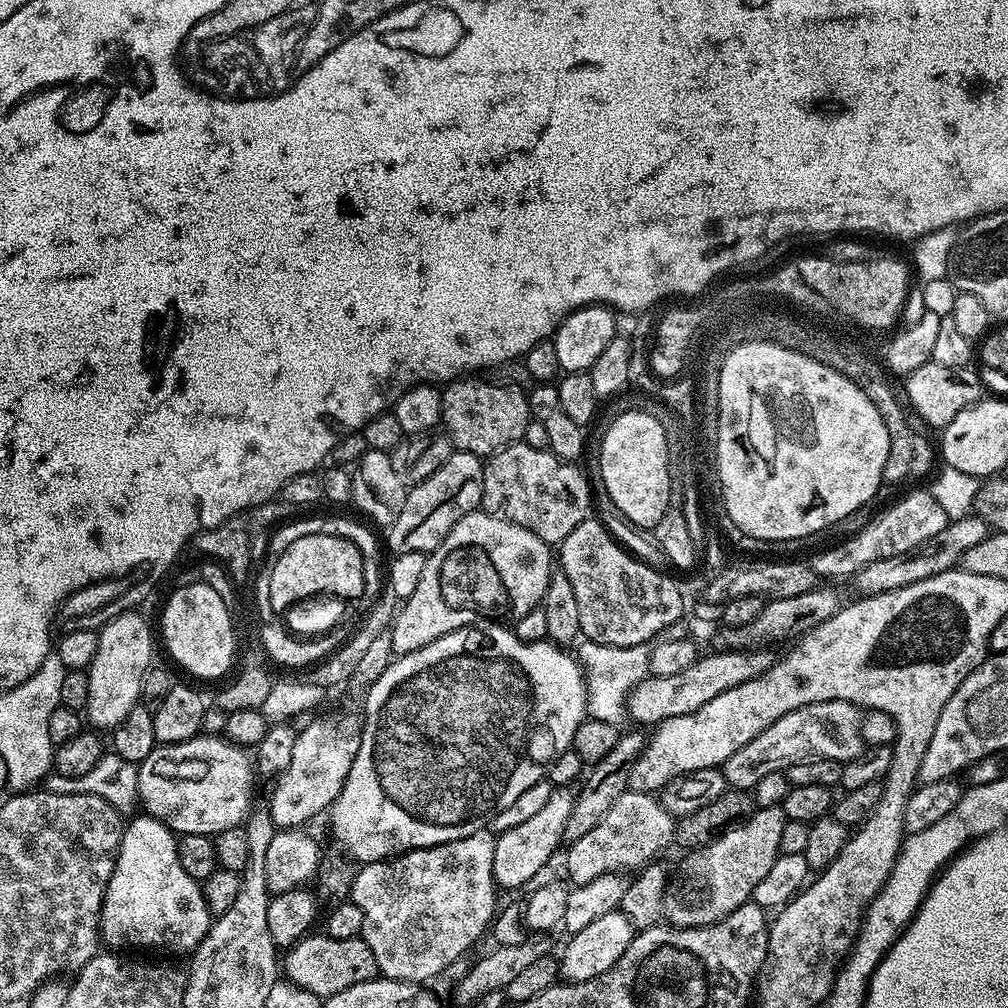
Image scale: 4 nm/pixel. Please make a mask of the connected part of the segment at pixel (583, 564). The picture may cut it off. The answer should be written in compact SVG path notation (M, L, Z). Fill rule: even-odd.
M589 518L584 520L567 536L561 544L558 545L558 568L559 571L566 574L566 578L570 578L570 587L574 590L574 599L578 602L578 622L580 623L580 630L585 641L592 641L594 643L602 643L606 646L612 647L632 647L639 644L647 644L655 641L659 637L660 632L670 626L671 623L678 623L682 620L686 612L686 604L684 608L684 596L680 593L680 588L668 576L663 576L660 572L655 572L648 564L643 564L640 560L635 560L630 553L624 548L619 548L616 545L616 540L611 531L605 528L599 519Z

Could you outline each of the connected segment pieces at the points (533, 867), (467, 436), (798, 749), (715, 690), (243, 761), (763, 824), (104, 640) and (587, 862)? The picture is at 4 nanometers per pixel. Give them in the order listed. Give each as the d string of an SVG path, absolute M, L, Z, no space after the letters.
M553 787L546 806L533 814L526 822L519 823L513 829L506 830L496 836L494 846L494 878L497 885L504 890L523 889L542 866L546 866L553 859L560 840L565 839L566 822L570 819L570 810L574 810L576 801L571 787Z
M457 378L443 385L443 431L448 433L453 445L461 452L469 452L481 458L493 456L506 446L523 441L529 422L528 397L525 389L511 384L497 384L491 379Z
M831 700L790 710L778 722L766 726L758 738L750 738L742 750L734 750L722 771L729 788L751 790L758 778L775 772L786 772L796 764L816 760L846 761L858 758L865 750L862 738L862 712L849 700Z
M768 650L719 651L709 656L701 655L694 666L667 678L649 674L628 695L627 715L640 724L655 726L663 720L694 714L694 710L718 698L718 694L726 694L726 690L734 690L734 686L742 686L742 682L750 682L750 678L762 675L774 662L774 656L766 652Z
M201 734L181 744L158 746L138 767L137 790L143 811L154 819L161 820L173 833L215 837L222 830L241 827L249 815L248 803L256 788L258 768L249 749L241 748L223 735Z
M782 806L757 808L745 824L737 828L729 828L722 833L710 846L689 851L680 868L680 877L671 881L664 898L664 916L669 925L677 928L706 928L726 919L734 909L749 903L752 899L754 886L762 882L762 878L770 873L772 864L780 853L779 839L782 838L786 818Z
M125 610L103 625L98 632L97 650L87 667L90 682L90 698L86 709L86 720L93 729L111 730L140 700L142 678L148 668L153 667L152 628L136 613Z
M629 790L620 795L618 802L614 802L614 806L610 806L610 810L606 810L606 818L602 818L602 822L598 822L598 826L594 826L594 830L589 830L587 834L582 834L582 838L571 841L567 845L569 847L568 876L572 879L571 883L577 885L594 882L596 878L613 874L625 874L624 872L635 874L645 864L653 863L659 857L656 855L667 844L673 843L675 835L676 820L660 805L659 799L655 795Z

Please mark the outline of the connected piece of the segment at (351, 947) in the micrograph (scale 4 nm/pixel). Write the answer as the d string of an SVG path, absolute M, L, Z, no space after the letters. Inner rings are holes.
M309 934L293 944L282 956L282 972L287 983L294 984L303 992L318 997L333 996L350 986L358 986L358 982L377 979L378 969L374 962L374 954L370 954L370 946L366 946L363 938L347 938L338 941L327 934Z

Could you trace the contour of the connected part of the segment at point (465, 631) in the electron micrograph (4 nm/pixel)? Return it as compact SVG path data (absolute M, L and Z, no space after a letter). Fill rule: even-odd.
M469 626L467 628L459 628L456 632L446 634L442 638L438 638L434 642L430 642L426 646L422 646L418 650L414 650L405 656L395 657L385 672L380 675L378 682L374 682L374 686L368 691L366 699L363 701L362 707L362 727L360 730L360 745L358 746L358 754L354 758L354 766L350 766L350 774L346 778L346 782L342 786L342 790L338 794L338 798L333 802L331 811L336 812L336 828L342 835L348 836L348 844L346 843L346 851L350 853L361 865L372 864L376 860L387 860L402 852L413 852L416 848L432 848L436 844L445 844L451 840L458 838L466 838L470 834L487 829L492 819L494 819L496 812L505 810L512 802L517 801L519 797L530 786L543 781L546 776L546 769L552 761L569 751L572 747L572 739L574 738L574 730L578 730L578 726L586 719L588 710L587 704L587 686L584 679L584 670L580 665L577 657L570 651L565 650L561 645L548 640L539 640L538 642L530 642L529 644L524 640L519 640L515 631L504 629L504 626Z

